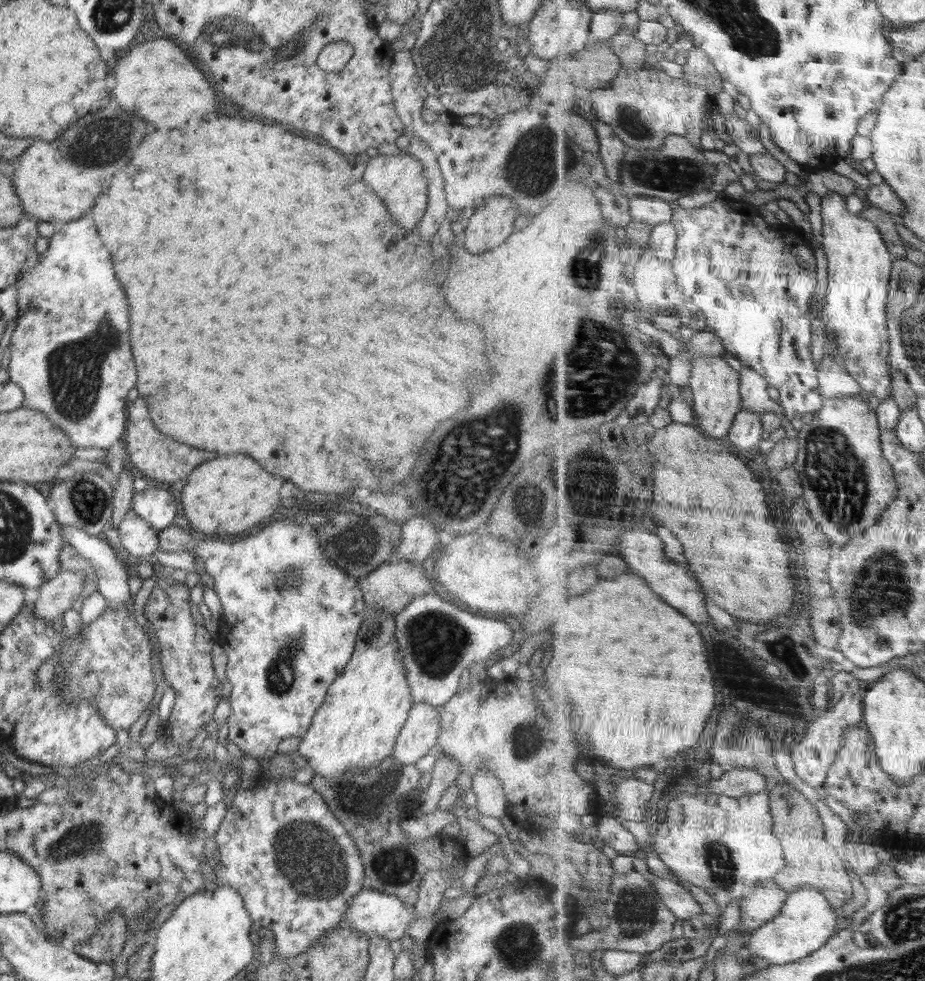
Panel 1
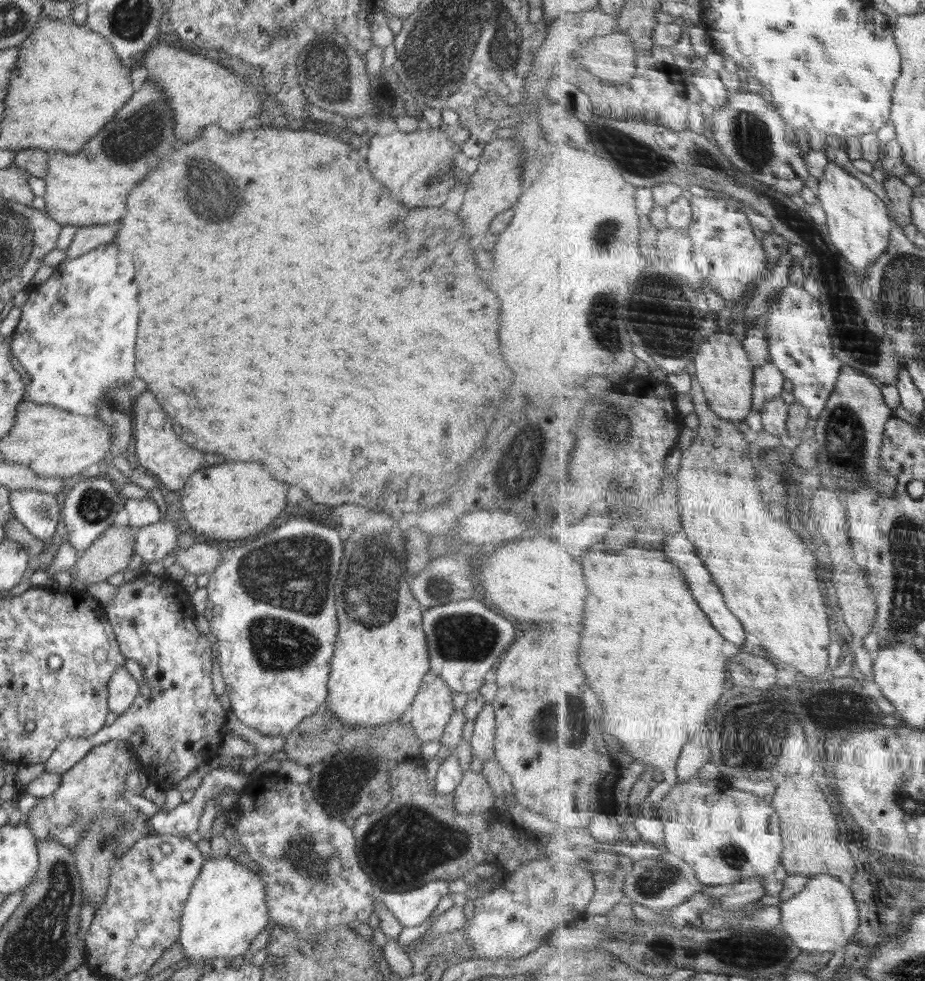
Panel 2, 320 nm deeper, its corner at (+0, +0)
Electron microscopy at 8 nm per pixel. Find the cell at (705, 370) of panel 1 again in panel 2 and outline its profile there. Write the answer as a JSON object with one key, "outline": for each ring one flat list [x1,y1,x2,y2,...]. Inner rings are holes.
{"outline":[[720,329,702,345,695,365,696,376,704,387,710,407,718,416,739,427,739,422,748,418,753,410,756,385,756,366,751,361,745,341,738,340,731,330]]}

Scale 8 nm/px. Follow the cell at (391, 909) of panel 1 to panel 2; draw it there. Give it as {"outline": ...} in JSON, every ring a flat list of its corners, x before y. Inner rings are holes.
{"outline":[[444,880,428,882,423,888,408,892,378,892,378,899,402,926,420,926,438,908,442,896,450,894]]}

